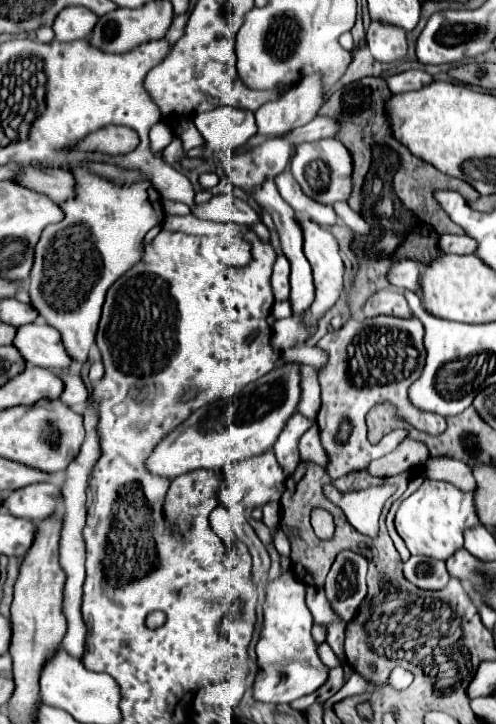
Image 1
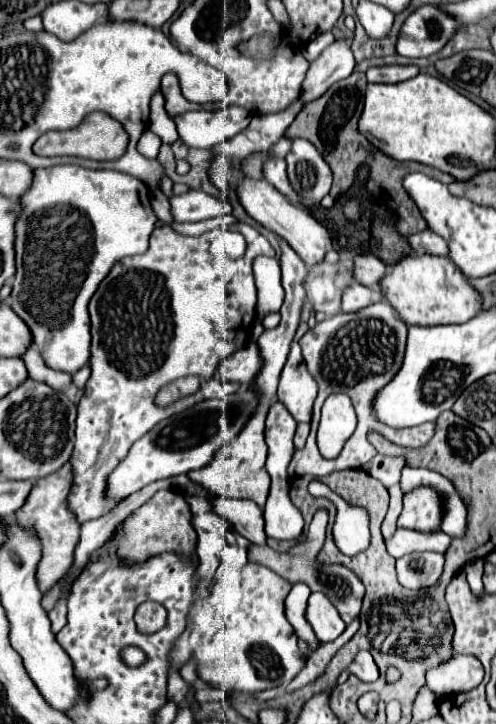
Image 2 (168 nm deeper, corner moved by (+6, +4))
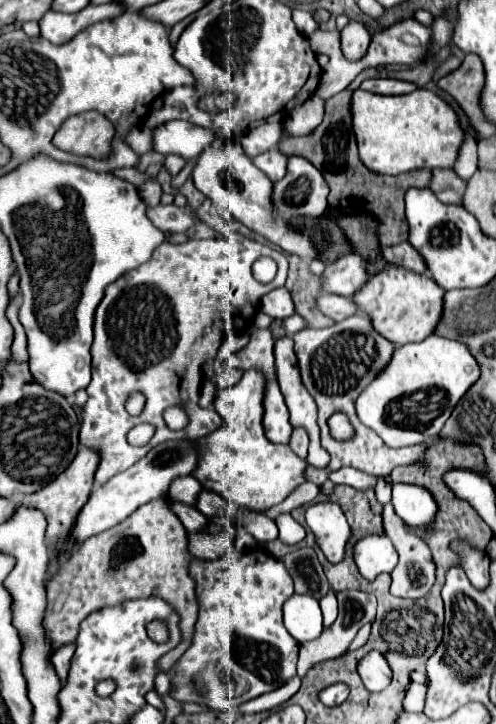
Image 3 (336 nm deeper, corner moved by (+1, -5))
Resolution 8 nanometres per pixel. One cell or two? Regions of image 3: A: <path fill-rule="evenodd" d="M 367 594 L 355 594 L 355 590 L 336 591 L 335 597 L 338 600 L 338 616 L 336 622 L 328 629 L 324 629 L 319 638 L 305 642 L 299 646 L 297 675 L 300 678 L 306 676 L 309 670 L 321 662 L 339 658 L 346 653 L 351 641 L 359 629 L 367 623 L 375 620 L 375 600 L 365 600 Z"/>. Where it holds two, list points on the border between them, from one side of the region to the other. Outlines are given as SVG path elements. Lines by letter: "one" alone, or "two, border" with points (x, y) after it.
A: one

